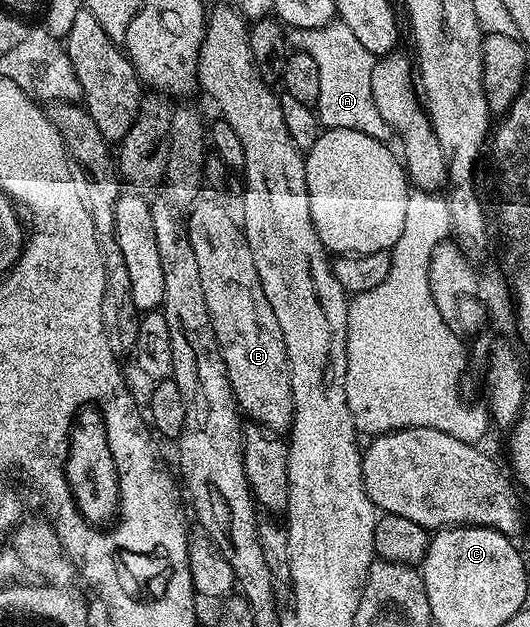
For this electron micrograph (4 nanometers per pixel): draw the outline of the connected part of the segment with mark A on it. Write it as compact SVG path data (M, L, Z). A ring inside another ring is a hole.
M334 22L321 28L294 28L288 33L287 40L294 49L311 54L315 66L319 66L319 98L315 111L322 129L359 130L359 134L367 134L376 140L390 139L391 130L383 122L383 114L375 110L375 98L371 94L371 70L375 58L363 50L346 24Z

